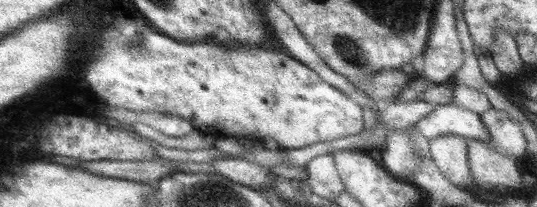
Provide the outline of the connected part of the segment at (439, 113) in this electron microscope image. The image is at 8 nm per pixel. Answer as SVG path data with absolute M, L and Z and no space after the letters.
M453 104L436 105L426 118L417 120L413 125L428 141L443 134L456 134L465 139L489 142L486 129L479 115L471 110L456 108Z

